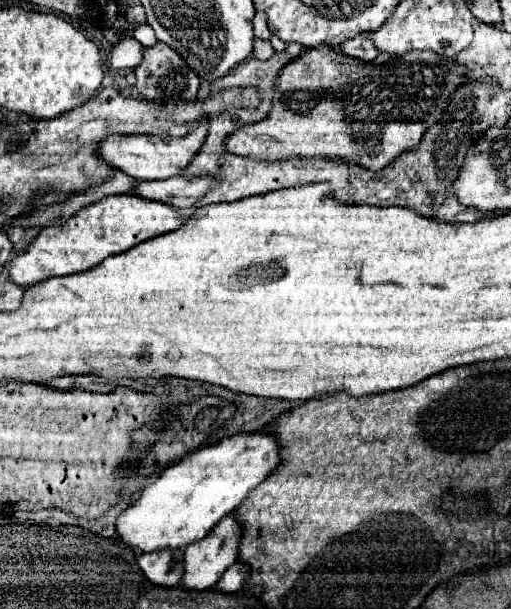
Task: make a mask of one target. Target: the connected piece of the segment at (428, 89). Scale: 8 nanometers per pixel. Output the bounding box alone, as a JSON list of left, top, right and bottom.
[227,47,467,171]

